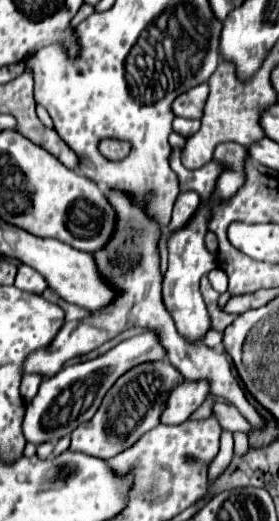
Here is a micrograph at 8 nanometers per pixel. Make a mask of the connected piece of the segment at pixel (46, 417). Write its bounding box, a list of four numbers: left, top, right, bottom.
[22,332,166,446]

